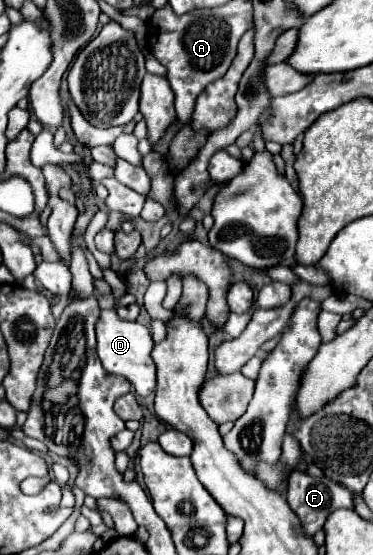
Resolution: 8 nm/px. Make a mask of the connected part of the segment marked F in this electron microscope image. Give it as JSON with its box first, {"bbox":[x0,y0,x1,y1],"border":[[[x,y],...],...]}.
{"bbox":[287,469,355,535],"border":[[[293,469],[289,473],[287,503],[297,513],[297,517],[301,519],[301,525],[303,525],[305,533],[313,535],[315,531],[319,531],[325,525],[327,517],[335,509],[355,509],[355,493],[349,491],[347,487],[343,487],[343,485],[327,479],[327,477],[311,477],[311,475],[305,475],[303,471]]]}

